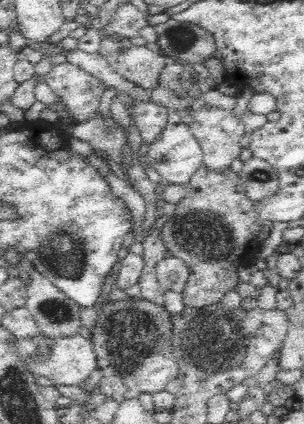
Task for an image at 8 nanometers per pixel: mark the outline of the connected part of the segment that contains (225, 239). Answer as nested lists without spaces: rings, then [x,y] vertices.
[[[201,165],[185,184],[187,194],[177,204],[171,220],[161,228],[169,256],[181,258],[189,268],[183,305],[201,309],[222,301],[240,282],[238,270],[248,267],[274,226],[260,218],[245,195],[243,180],[231,168],[217,173]]]

